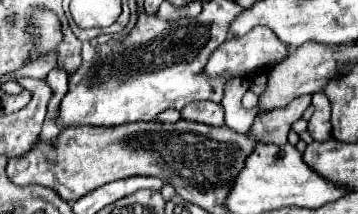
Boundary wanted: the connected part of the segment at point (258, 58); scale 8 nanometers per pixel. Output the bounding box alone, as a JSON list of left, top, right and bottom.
[202,26,288,78]

